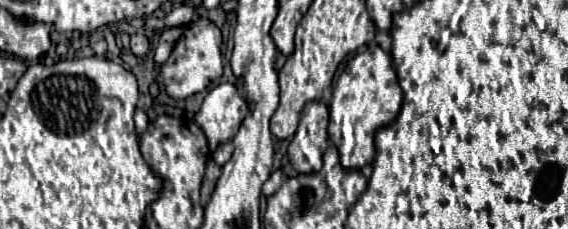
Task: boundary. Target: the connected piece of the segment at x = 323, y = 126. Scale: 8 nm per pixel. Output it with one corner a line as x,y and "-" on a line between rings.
308,102
296,134
288,148
288,158
300,174
312,174
322,168
322,154
328,148
328,106

